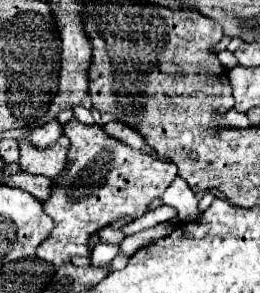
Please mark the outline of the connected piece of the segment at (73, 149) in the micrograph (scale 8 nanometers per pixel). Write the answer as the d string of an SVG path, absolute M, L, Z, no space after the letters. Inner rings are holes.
M69 119L63 125L63 135L69 139L67 165L63 175L53 179L51 195L43 201L43 209L55 227L49 239L37 247L37 257L55 267L69 263L71 255L85 255L89 251L89 237L99 229L97 234L101 241L121 244L123 233L107 225L119 217L145 215L147 205L161 197L177 175L175 163L167 163L145 151L135 151L107 137L99 125L89 127L77 119Z

